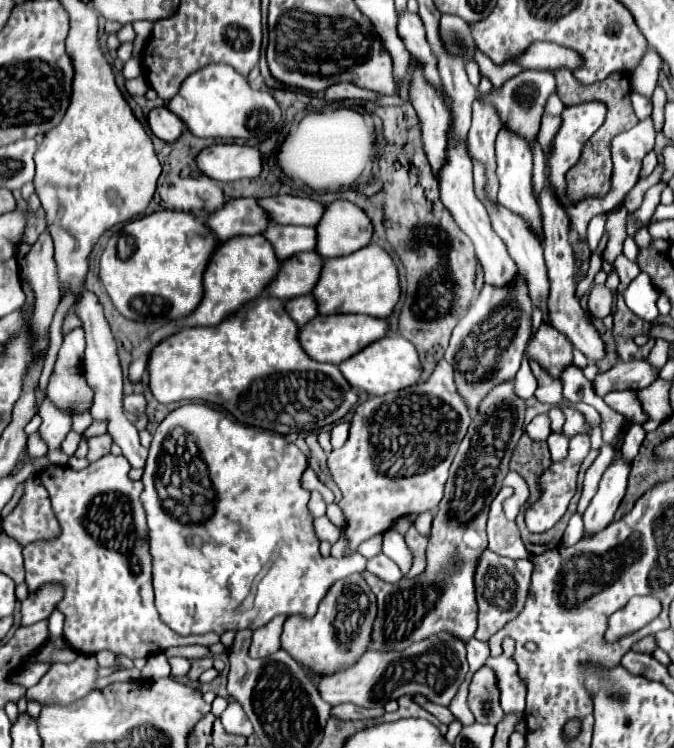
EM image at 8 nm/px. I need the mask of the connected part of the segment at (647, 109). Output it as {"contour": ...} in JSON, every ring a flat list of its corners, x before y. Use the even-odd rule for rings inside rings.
{"contour":[[632,93,632,107,634,107,634,113,638,119,644,119,652,113,652,103,638,93]]}

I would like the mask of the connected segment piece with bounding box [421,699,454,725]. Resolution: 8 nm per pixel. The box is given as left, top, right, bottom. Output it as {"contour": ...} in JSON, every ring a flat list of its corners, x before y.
{"contour":[[423,699,421,704,428,713,432,713,432,715,434,715,440,723,444,723,444,725,448,725,448,723,454,719,454,715,450,713,450,709,446,709,446,707,440,707,440,705,436,705,436,703,428,701,428,699]]}

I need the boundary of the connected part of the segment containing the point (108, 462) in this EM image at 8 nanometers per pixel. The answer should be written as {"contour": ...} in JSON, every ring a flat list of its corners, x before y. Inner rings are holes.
{"contour":[[104,455,100,457,98,461,90,463,90,467,82,469,82,471,74,471,72,467,58,467,58,465,52,465,48,469,44,469,40,473,42,477,42,483,44,487,48,489,50,493,50,499,52,499,52,509,56,513,56,519,60,523,60,535,54,537,52,541,46,541,46,543,32,543,32,545,26,545,24,547,24,565,26,565,26,583,28,583,28,589,30,591,36,591,42,583,48,583,48,581,56,581,56,583,62,583,66,593,64,593,64,599,60,601,58,609,64,613,64,639,68,641,68,645,72,645,76,651,80,653,92,653,96,655,98,651,102,649,108,649,112,653,122,653,130,659,138,659,138,657,146,657,148,653,154,653,154,651,166,651,168,647,174,647,174,645,188,645,188,643,200,643,200,645,212,645,212,643,218,643,220,641,220,635,218,633,204,633,204,635,190,635,190,637,182,637,182,635,176,635,164,621,160,621,160,615,156,613,156,605,154,605,154,591,152,591,152,557,148,553,148,535,140,539,140,521,146,521,146,513,144,513,144,507,142,507,142,501,140,501,140,493,142,493,142,481,132,481,128,477,128,471,130,471,130,463,124,455]]}

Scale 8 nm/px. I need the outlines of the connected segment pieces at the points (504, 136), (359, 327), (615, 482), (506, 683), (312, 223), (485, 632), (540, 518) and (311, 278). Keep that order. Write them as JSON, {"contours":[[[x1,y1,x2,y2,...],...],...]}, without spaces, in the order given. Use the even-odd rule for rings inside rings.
{"contours":[[[502,129,496,139,496,163,498,163,496,173,500,179,500,191,498,191,500,205,504,205,512,213,520,215,530,225,530,229,538,237,538,241,544,243,542,215,540,215,540,207,538,207,538,201,536,201,536,195,532,189,532,151,528,149,528,143,522,137,518,137,516,133]],[[318,315,314,317,304,329,300,329,300,345,304,347,304,351,322,363,334,363,340,365,342,361,346,361,348,357,360,353,360,349,368,347,372,341,380,341,386,335,390,335,390,325,386,319,378,319,378,317,370,317,370,315]],[[628,419,624,425,624,433,620,433,620,437,614,445,616,457,614,457,612,465,608,465,608,469,604,471,604,475,600,479,600,489,584,513,584,529,592,535,610,525,610,521,614,519,614,513,626,493,626,485,628,485,628,477,630,477,630,461,622,457,622,445,624,445,624,437,630,427,632,427,632,421]],[[510,637,503,641,503,653,499,657,488,657,484,665,488,665,496,673,496,683,500,689,500,705,504,713,524,711,526,701,526,685,518,675,516,661,512,659,515,642]],[[294,195,266,197,260,199,260,205,278,225,308,225,308,227,316,227,326,209,326,205,318,201,312,201,308,197,294,197]],[[486,549,484,555,480,555,480,561,476,565,474,573,474,583,476,583,476,599,478,599,478,629,476,629,476,639,488,641,498,629,502,629,510,619,514,619,528,597,528,585,530,585,530,575,532,575,532,561,530,559,520,559,512,561,510,557,500,557,492,553,492,549]],[[576,435,570,439,570,449,568,449,568,457,560,463,552,463,552,467,540,477,540,487,542,487,542,497,530,505,526,509,526,525,532,533,544,533,550,529,550,525,556,525,562,515,566,513,568,509,568,503,570,499,574,497,576,493,576,477,578,477,578,471,580,471,580,465,584,461,584,457,588,455,590,451,590,437,584,437,584,435]],[[312,251,312,253,298,253,296,257,290,257,288,261,282,261,282,269,268,285,268,295,278,297,282,301,308,295,310,289,316,285,322,273,322,257]]]}

